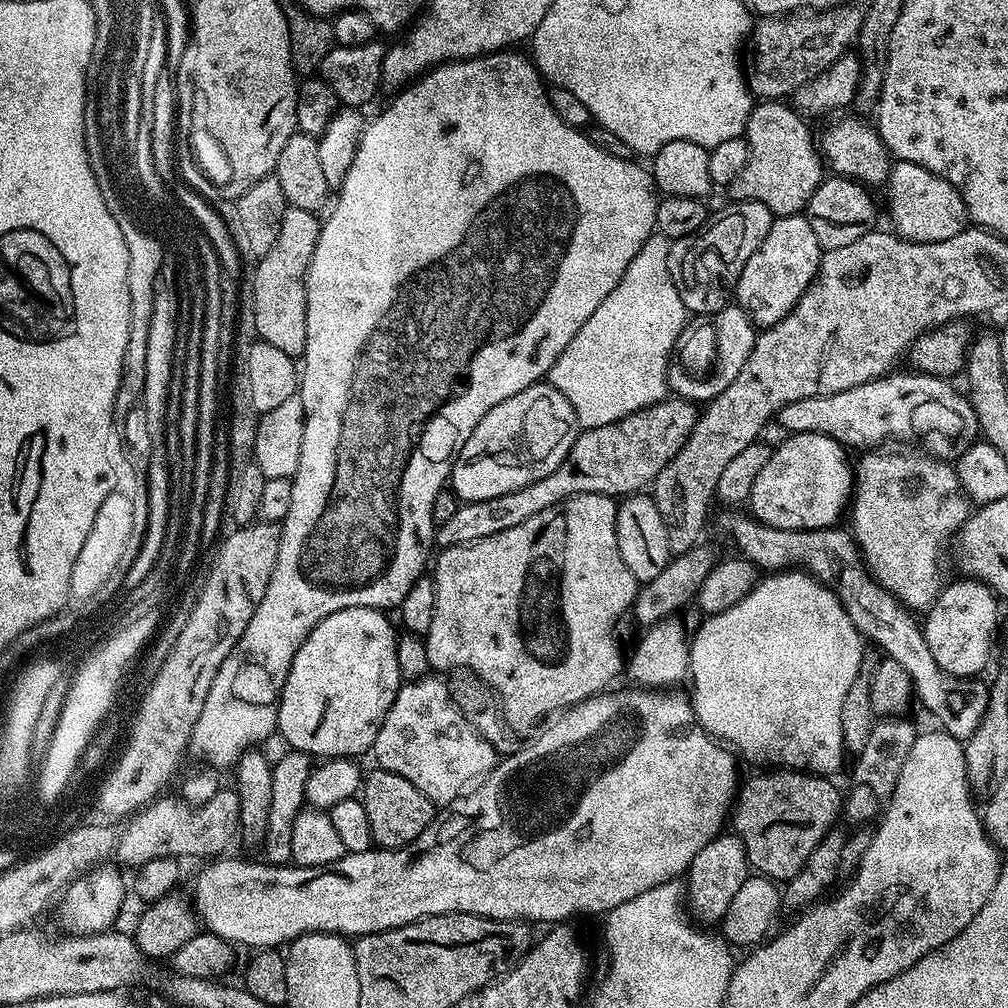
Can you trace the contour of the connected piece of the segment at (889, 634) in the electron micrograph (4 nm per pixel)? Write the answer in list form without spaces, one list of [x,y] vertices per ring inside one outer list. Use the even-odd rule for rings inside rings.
[[[724,510],[720,516],[720,532],[732,539],[739,555],[760,570],[800,569],[811,572],[821,584],[828,585],[842,602],[850,622],[860,631],[867,641],[877,644],[884,651],[887,659],[898,662],[906,674],[910,674],[916,698],[924,703],[924,708],[936,720],[943,731],[948,732],[958,741],[966,741],[978,722],[982,720],[988,705],[989,685],[980,678],[965,678],[948,674],[934,662],[930,646],[926,646],[924,629],[911,617],[895,596],[883,588],[877,580],[872,579],[861,555],[860,548],[851,531],[839,532],[839,527],[803,528],[802,530],[782,530],[764,524],[751,514],[739,516],[739,511]]]

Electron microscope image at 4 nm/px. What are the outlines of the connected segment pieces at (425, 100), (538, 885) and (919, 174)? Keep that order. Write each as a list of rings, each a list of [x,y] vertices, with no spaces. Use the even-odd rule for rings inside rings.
[[[499,50],[497,52],[487,52],[484,56],[472,56],[469,60],[449,60],[448,63],[439,64],[438,67],[431,68],[424,75],[417,76],[412,83],[399,89],[393,96],[396,97],[373,120],[371,117],[365,123],[364,133],[358,142],[358,150],[354,154],[354,163],[350,166],[346,178],[340,183],[340,187],[335,193],[334,203],[331,205],[331,208],[333,207],[332,213],[330,213],[330,208],[327,215],[323,217],[318,242],[312,246],[312,261],[306,270],[304,282],[304,354],[302,357],[302,371],[298,376],[298,395],[304,407],[304,433],[302,434],[301,458],[298,459],[295,475],[291,477],[290,510],[286,510],[286,518],[280,524],[280,545],[278,546],[277,562],[274,563],[274,570],[270,575],[266,592],[254,610],[253,617],[250,618],[246,630],[242,632],[242,636],[238,638],[232,652],[222,662],[217,674],[214,675],[214,680],[210,685],[210,692],[206,696],[206,702],[203,703],[202,712],[194,724],[193,734],[188,742],[187,751],[191,755],[196,755],[200,762],[207,761],[209,765],[220,770],[224,770],[227,764],[228,767],[235,765],[242,753],[249,751],[253,746],[259,745],[256,743],[259,740],[266,739],[271,732],[275,733],[277,731],[276,703],[280,699],[280,691],[284,689],[284,683],[290,674],[294,654],[300,649],[302,642],[310,634],[310,630],[314,630],[314,626],[318,626],[318,622],[322,618],[326,618],[338,610],[357,608],[358,606],[392,610],[400,605],[402,598],[406,598],[410,586],[425,571],[424,563],[428,560],[428,547],[431,549],[434,544],[434,521],[432,518],[434,498],[438,498],[438,494],[445,491],[452,474],[452,464],[456,461],[456,456],[462,450],[462,446],[466,446],[466,438],[470,438],[470,434],[474,434],[474,426],[478,426],[478,422],[482,422],[482,418],[486,418],[486,414],[490,414],[490,410],[494,410],[494,406],[498,406],[498,402],[506,402],[506,398],[514,398],[514,394],[522,394],[522,390],[541,383],[547,377],[548,371],[554,366],[554,362],[558,362],[558,354],[562,354],[562,350],[566,350],[566,346],[570,346],[570,338],[574,338],[574,334],[578,334],[578,330],[582,330],[586,318],[590,318],[590,314],[594,314],[594,310],[598,310],[598,306],[602,306],[602,298],[606,298],[606,294],[610,294],[610,290],[614,290],[614,286],[618,286],[622,274],[626,274],[626,266],[630,266],[630,262],[634,262],[634,254],[638,254],[638,250],[642,250],[642,242],[646,242],[646,238],[650,238],[654,234],[658,189],[653,181],[651,171],[645,165],[643,168],[642,165],[636,164],[635,159],[614,158],[614,154],[599,148],[581,129],[572,128],[564,123],[564,119],[554,110],[549,89],[540,75],[540,69],[529,57],[527,60],[520,53],[520,50]]]
[[[605,690],[590,700],[578,702],[567,709],[566,714],[557,715],[547,725],[549,728],[545,732],[535,733],[536,740],[530,741],[528,748],[518,749],[513,756],[508,756],[505,760],[503,757],[502,762],[497,763],[495,769],[479,781],[480,789],[473,796],[462,794],[447,805],[446,810],[441,811],[444,813],[441,816],[439,813],[438,818],[433,819],[432,827],[427,828],[415,844],[408,844],[399,850],[345,852],[343,860],[335,860],[327,866],[265,866],[263,863],[255,864],[252,860],[213,859],[209,868],[201,870],[200,877],[192,888],[191,899],[194,904],[196,899],[199,923],[206,926],[207,931],[218,933],[223,940],[241,940],[246,947],[252,948],[251,950],[279,949],[303,936],[305,932],[384,932],[387,928],[412,924],[425,916],[444,916],[454,911],[489,918],[541,920],[544,926],[552,926],[572,918],[568,916],[580,916],[583,912],[607,913],[609,908],[622,906],[624,900],[638,898],[640,892],[654,890],[656,884],[665,884],[674,878],[683,877],[694,862],[696,852],[712,841],[712,837],[721,835],[720,820],[726,819],[727,816],[729,819],[730,798],[735,797],[738,792],[737,757],[730,754],[729,749],[721,746],[715,739],[706,738],[704,728],[696,723],[696,715],[689,701],[680,700],[676,690],[612,691]]]
[[[896,160],[891,165],[886,189],[888,188],[888,216],[895,235],[914,242],[942,242],[954,238],[954,234],[964,231],[969,223],[968,211],[960,191],[946,178],[938,178],[930,170],[914,162]]]

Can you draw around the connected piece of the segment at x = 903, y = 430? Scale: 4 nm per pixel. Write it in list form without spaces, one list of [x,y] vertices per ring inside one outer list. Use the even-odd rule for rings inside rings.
[[[907,371],[882,375],[877,380],[862,382],[838,394],[790,402],[778,413],[778,421],[785,433],[821,432],[852,450],[878,448],[888,439],[900,440],[896,442],[917,440],[920,443],[917,445],[929,456],[955,461],[978,436],[972,401],[945,377]]]

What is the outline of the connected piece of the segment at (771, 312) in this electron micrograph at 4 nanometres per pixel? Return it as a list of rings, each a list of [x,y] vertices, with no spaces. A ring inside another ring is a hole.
[[[807,215],[778,216],[773,219],[766,238],[750,254],[746,266],[742,266],[742,274],[736,283],[734,300],[743,308],[753,324],[761,329],[771,328],[802,298],[810,282],[820,269],[822,249],[814,234],[814,226],[810,226]]]

